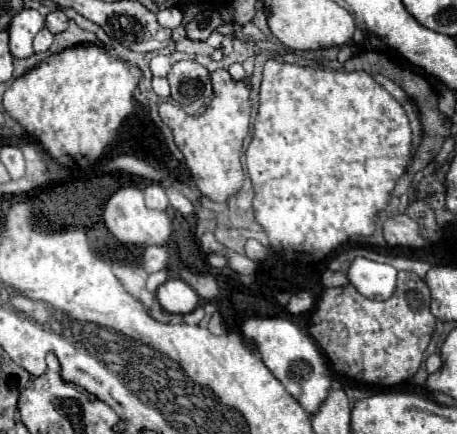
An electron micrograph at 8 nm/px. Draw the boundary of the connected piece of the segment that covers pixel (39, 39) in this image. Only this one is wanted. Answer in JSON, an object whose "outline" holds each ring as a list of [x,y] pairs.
{"outline":[[[43,27],[43,29],[35,35],[33,47],[35,47],[37,53],[41,53],[41,51],[47,51],[47,49],[51,47],[51,43],[53,43],[53,33],[51,33],[47,27]]]}

